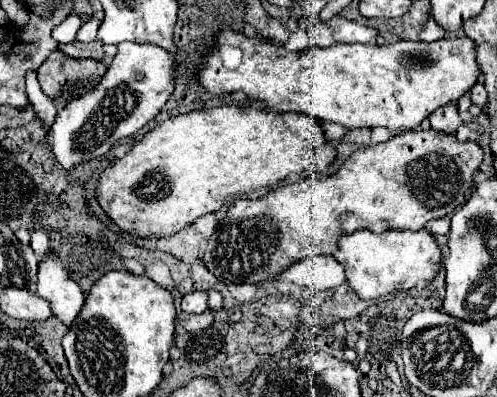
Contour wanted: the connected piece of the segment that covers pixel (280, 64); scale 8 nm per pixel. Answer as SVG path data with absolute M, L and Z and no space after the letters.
M223 30L215 44L217 48L205 58L199 80L209 92L237 92L243 90L253 100L265 100L273 112L305 112L319 120L329 120L345 128L373 128L413 130L423 118L431 116L443 104L457 104L469 92L481 74L477 64L477 48L471 38L443 38L437 42L401 40L389 46L371 44L333 44L329 48L309 46L301 52L287 52L283 46L267 44L265 40L251 40L233 30Z

